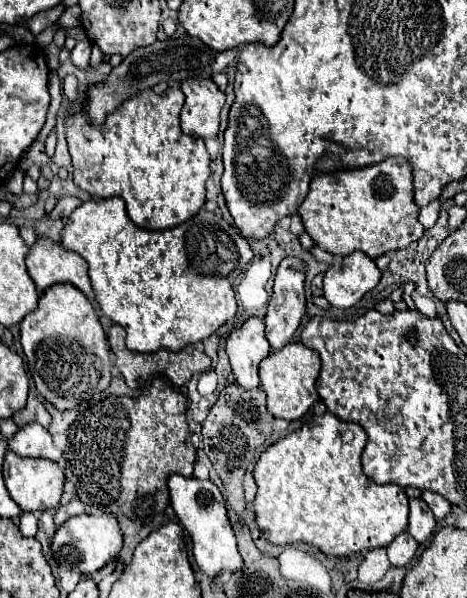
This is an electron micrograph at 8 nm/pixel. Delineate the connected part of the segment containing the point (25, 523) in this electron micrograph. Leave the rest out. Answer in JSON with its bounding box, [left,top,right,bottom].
[20,512,38,536]

